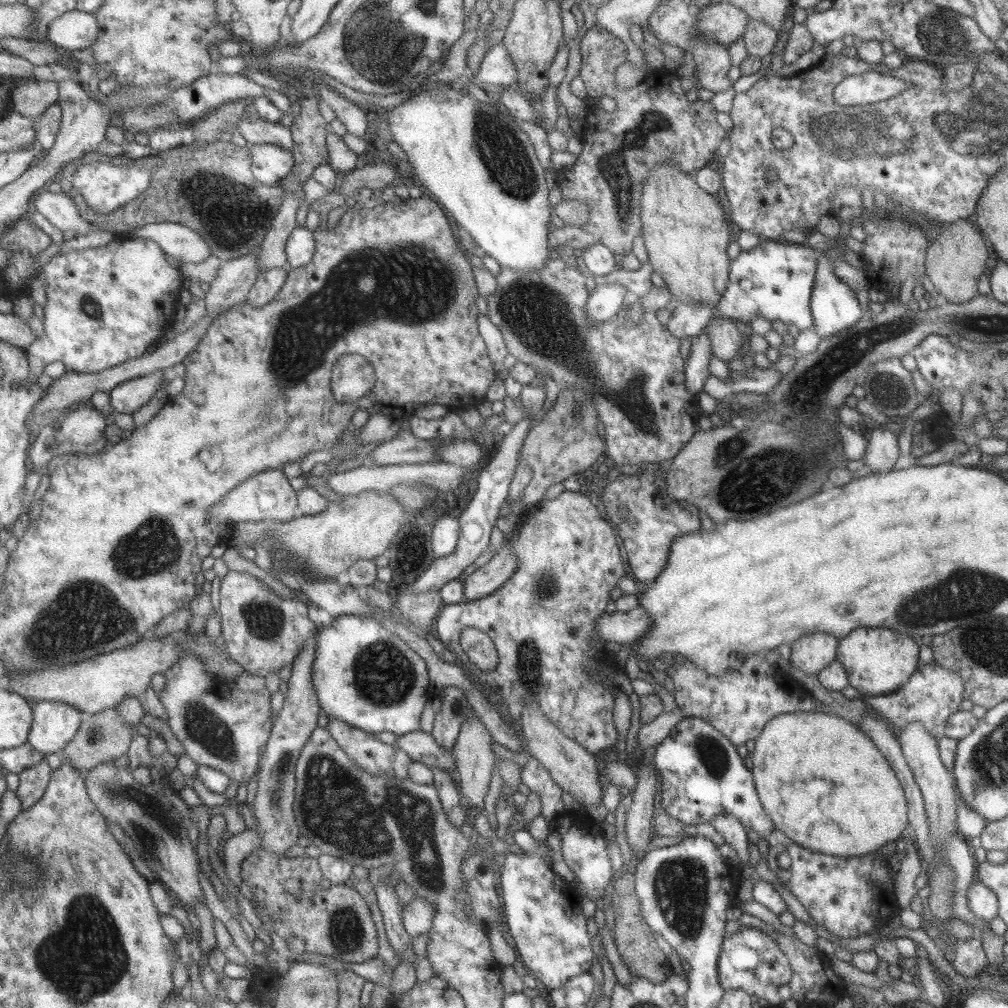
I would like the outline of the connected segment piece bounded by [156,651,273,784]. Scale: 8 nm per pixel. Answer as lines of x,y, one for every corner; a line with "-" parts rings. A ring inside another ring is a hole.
185,651
176,663
162,674
164,687
156,694
164,708
164,718
175,738
197,765
218,768
231,781
247,782
257,770
259,748
266,743
272,724
270,719
269,692
261,694
236,689
237,700
223,700
213,694
210,676
202,660
193,652

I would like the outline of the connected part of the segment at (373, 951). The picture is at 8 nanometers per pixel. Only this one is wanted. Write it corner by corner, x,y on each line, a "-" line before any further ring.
253,850
240,865
241,881
253,892
256,915
271,938
271,947
262,954
269,965
252,973
248,980
255,1002
273,1005
280,980
299,957
316,954
331,957
339,963
363,963
377,957
378,945
371,914
363,898
349,883
315,888
311,892
313,858
281,858

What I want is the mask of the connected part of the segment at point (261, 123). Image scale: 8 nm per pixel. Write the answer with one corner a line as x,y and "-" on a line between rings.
241,118
241,122
237,124
237,131
247,145
273,144
283,150
291,151
292,139
290,130
278,122
267,122
261,119
247,121

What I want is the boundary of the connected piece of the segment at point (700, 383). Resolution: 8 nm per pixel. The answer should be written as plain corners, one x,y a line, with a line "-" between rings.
707,325
702,328
701,334
692,337
691,352
689,358
685,360
684,380
687,387
687,394
697,395
701,390
706,389
706,381
710,376
708,366
711,348
707,340

